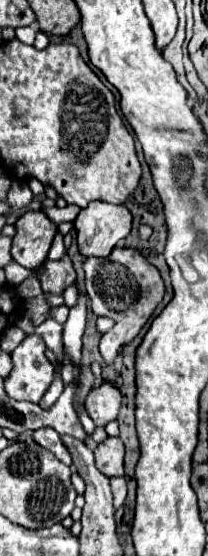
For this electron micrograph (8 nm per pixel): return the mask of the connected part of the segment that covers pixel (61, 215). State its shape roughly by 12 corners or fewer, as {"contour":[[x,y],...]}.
{"contour":[[42,208],[54,222],[72,222],[78,208]]}

